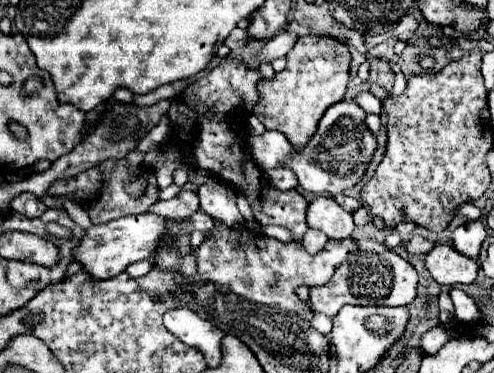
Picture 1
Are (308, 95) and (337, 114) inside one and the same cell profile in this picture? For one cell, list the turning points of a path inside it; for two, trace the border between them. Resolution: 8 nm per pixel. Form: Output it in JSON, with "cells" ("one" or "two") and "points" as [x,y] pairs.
{"cells":"two","points":[[267,130],[281,131],[292,145],[299,148],[305,147],[314,136],[322,115],[334,103],[344,100]]}

